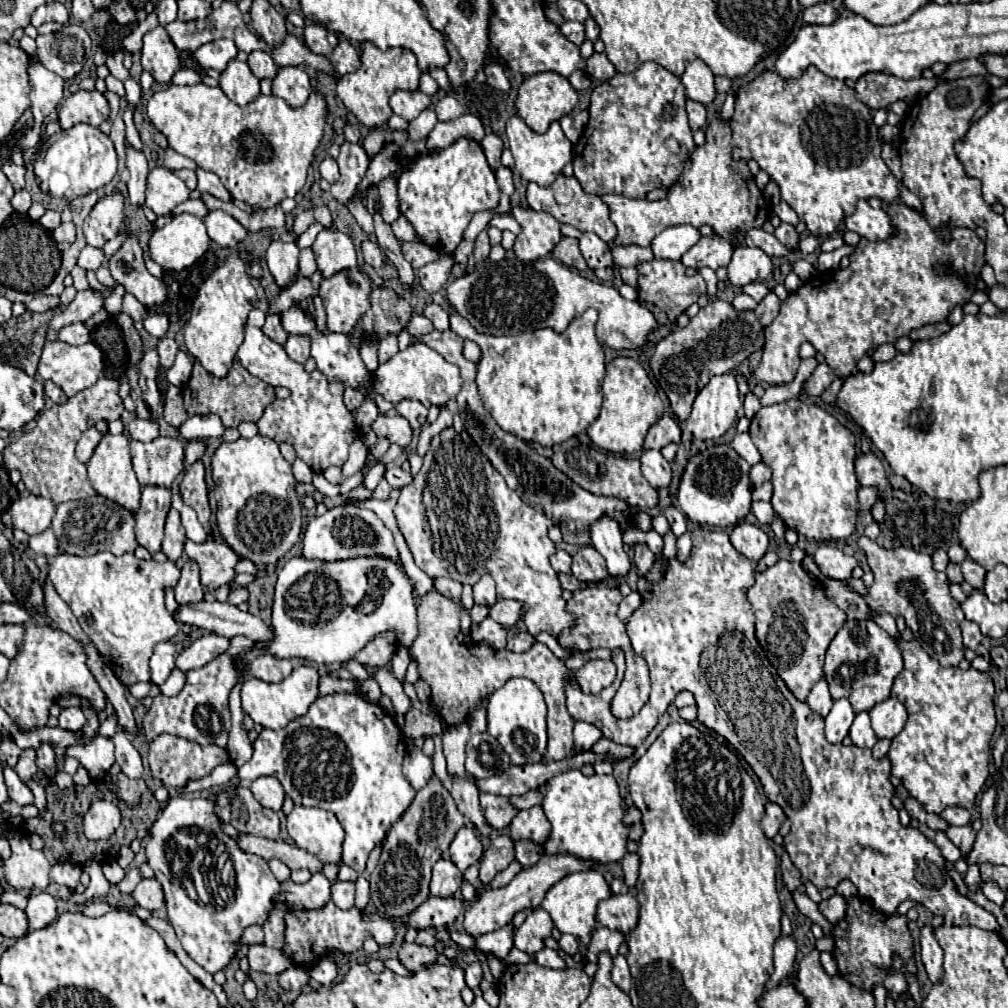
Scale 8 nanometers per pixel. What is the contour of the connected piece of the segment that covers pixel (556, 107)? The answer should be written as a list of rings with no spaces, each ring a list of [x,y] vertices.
[[[541,72],[527,76],[523,84],[519,86],[517,94],[517,114],[527,122],[527,126],[535,132],[545,132],[553,120],[559,120],[561,116],[569,114],[577,104],[577,92],[569,84],[569,80],[557,72]]]

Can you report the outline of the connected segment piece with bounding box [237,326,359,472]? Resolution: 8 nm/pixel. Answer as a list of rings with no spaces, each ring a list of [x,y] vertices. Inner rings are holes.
[[[245,326],[245,340],[237,350],[237,358],[253,376],[265,380],[271,386],[287,386],[291,390],[289,398],[275,398],[263,410],[263,416],[257,422],[259,432],[273,432],[279,436],[277,440],[289,442],[297,456],[315,472],[323,472],[329,466],[343,466],[349,444],[357,438],[359,432],[351,412],[343,404],[343,384],[329,384],[319,370],[307,374],[301,364],[287,356],[283,346],[253,326]]]

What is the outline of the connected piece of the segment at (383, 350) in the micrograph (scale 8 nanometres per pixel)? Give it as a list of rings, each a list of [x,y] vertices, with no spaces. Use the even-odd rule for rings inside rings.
[[[387,334],[381,344],[379,344],[379,362],[389,360],[389,356],[395,356],[399,352],[397,348],[397,336],[395,334]]]

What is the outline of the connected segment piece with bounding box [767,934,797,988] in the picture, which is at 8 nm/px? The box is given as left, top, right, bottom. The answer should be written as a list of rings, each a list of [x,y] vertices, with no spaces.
[[[779,936],[775,942],[775,972],[771,974],[771,980],[767,984],[767,988],[773,988],[779,984],[779,980],[787,978],[793,970],[793,962],[795,962],[795,940],[793,936]]]

